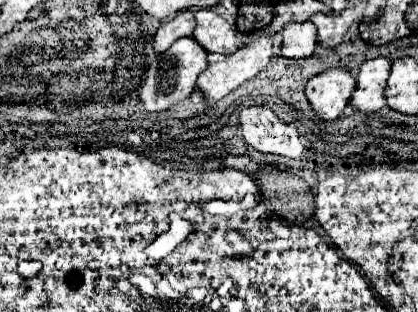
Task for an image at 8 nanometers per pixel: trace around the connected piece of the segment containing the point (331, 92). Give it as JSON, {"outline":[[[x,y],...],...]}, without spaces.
{"outline":[[[329,68],[311,78],[305,86],[305,96],[323,122],[333,122],[341,116],[355,90],[355,78],[345,68]]]}

